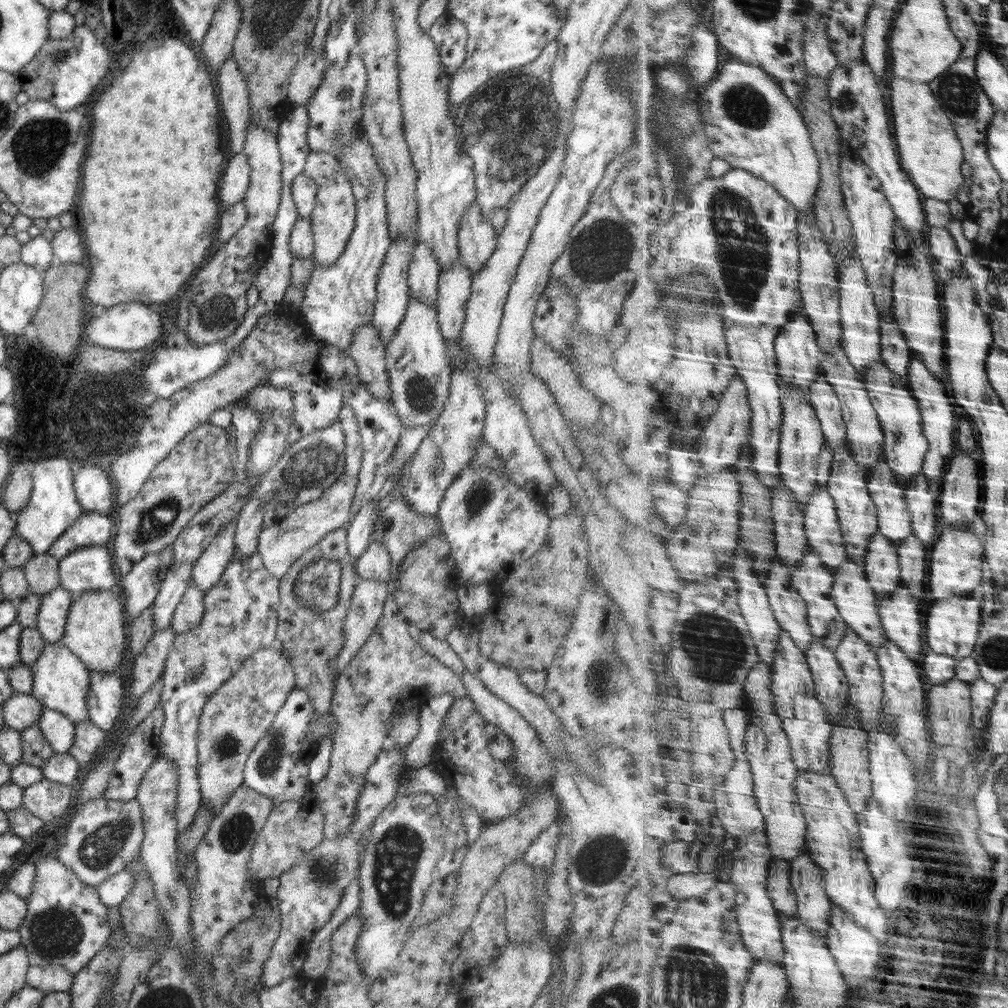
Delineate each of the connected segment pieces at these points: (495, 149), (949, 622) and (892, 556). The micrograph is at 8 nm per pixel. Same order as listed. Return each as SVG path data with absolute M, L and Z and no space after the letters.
M556 39L549 42L534 62L494 76L482 84L470 98L457 110L457 126L461 131L462 153L473 164L476 189L478 190L477 206L490 219L497 233L502 232L508 218L508 207L512 196L522 190L529 178L532 178L540 166L548 160L555 147L560 125L559 106L551 92L551 70L558 53Z
M954 598L954 600L938 602L928 620L930 650L955 656L959 660L974 656L984 623L982 619L983 603L978 598Z
M878 532L876 540L872 537L868 551L868 578L872 580L872 586L878 592L898 590L904 586L900 570L898 548L882 532Z

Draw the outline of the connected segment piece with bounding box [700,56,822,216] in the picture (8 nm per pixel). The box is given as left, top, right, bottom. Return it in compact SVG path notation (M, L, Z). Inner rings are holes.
M732 56L714 84L702 94L700 108L718 158L730 162L734 169L743 168L767 180L796 205L800 215L813 216L822 183L821 160L803 113L791 102L776 76Z

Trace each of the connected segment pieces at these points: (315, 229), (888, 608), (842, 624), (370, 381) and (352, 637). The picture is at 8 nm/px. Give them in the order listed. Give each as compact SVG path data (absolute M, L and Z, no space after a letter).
M310 151L306 157L303 170L318 186L316 207L309 216L311 229L314 235L315 247L313 250L316 267L331 265L348 242L353 231L356 218L356 198L352 193L352 183L344 172L343 166L329 152Z
M900 588L892 600L884 600L880 610L887 636L901 646L912 660L920 660L924 652L920 600L908 588Z
M812 548L812 552L808 552L808 560L804 560L800 570L793 572L793 586L799 590L800 595L804 596L804 599L808 602L809 621L815 636L823 640L828 648L836 651L847 636L849 624L844 620L835 600L836 578L830 572L830 567L824 566L824 560L818 554L820 553L814 548Z
M370 321L356 328L348 351L356 363L359 380L376 398L391 404L385 347Z
M364 580L355 586L348 613L343 622L344 644L336 659L334 680L350 666L352 657L362 648L383 614L390 592L387 583Z

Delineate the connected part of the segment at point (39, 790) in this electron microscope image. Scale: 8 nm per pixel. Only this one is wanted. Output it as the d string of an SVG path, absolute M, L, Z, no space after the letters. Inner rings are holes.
M42 779L23 788L21 806L44 823L65 817L72 804L72 792L68 785Z

